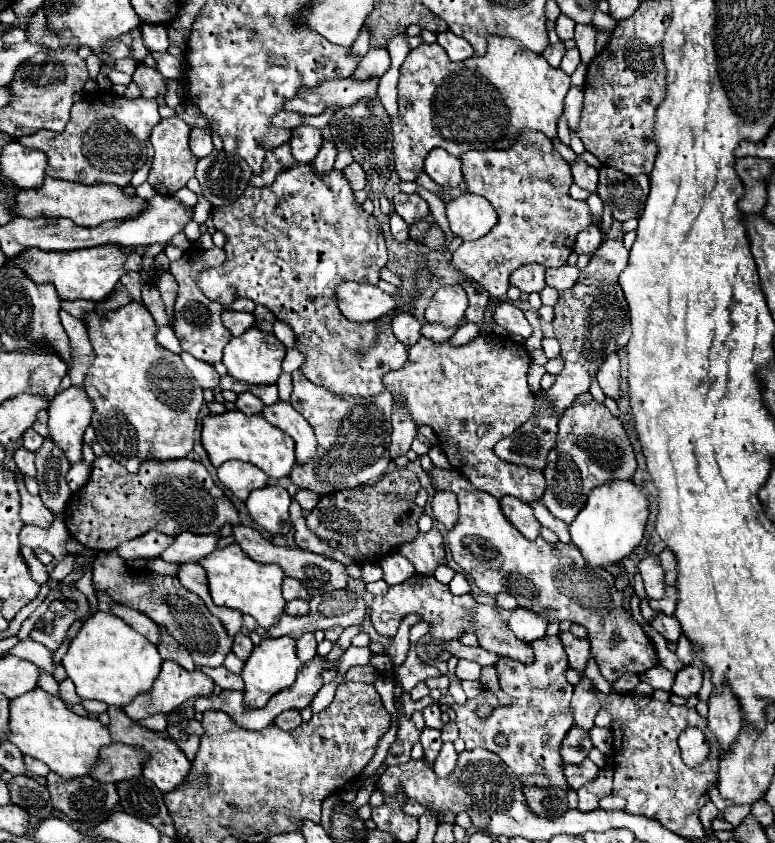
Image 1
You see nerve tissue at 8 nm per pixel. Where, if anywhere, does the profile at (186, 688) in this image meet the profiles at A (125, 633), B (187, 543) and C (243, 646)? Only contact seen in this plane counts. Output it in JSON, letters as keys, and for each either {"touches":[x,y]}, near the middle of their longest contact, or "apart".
{"A":{"touches":[150,688]},"B":"apart","C":"apart"}

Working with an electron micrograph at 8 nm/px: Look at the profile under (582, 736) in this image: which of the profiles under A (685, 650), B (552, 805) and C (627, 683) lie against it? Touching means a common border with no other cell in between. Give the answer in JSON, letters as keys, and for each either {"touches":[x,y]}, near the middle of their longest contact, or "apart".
{"A":"apart","B":"apart","C":"apart"}

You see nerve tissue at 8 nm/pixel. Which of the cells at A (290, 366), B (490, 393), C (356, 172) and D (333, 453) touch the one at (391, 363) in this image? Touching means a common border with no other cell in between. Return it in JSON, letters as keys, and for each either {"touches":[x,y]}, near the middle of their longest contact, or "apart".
{"A":{"touches":[301,354]},"B":{"touches":[392,370]},"C":{"touches":[348,181]},"D":{"touches":[336,392]}}

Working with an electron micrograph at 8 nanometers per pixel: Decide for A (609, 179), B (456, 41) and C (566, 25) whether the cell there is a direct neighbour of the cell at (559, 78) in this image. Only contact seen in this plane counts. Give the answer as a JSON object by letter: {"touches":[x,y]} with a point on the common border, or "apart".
{"A":"apart","B":{"touches":[448,55]},"C":"apart"}

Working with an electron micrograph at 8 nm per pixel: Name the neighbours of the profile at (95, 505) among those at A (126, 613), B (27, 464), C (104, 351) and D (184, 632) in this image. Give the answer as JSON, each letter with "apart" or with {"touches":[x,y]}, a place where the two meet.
{"A":"apart","B":"apart","C":{"touches":[141,463]},"D":{"touches":[107,551]}}

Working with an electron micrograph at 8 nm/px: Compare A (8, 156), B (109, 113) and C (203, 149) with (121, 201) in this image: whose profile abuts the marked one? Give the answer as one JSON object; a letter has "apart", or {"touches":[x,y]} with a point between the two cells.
{"A":{"touches":[32,188]},"B":{"touches":[84,183]},"C":"apart"}

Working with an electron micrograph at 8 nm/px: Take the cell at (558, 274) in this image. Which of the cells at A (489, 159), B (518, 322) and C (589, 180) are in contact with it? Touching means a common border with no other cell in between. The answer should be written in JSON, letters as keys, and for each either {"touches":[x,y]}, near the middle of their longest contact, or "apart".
{"A":{"touches":[556,267]},"B":"apart","C":"apart"}

